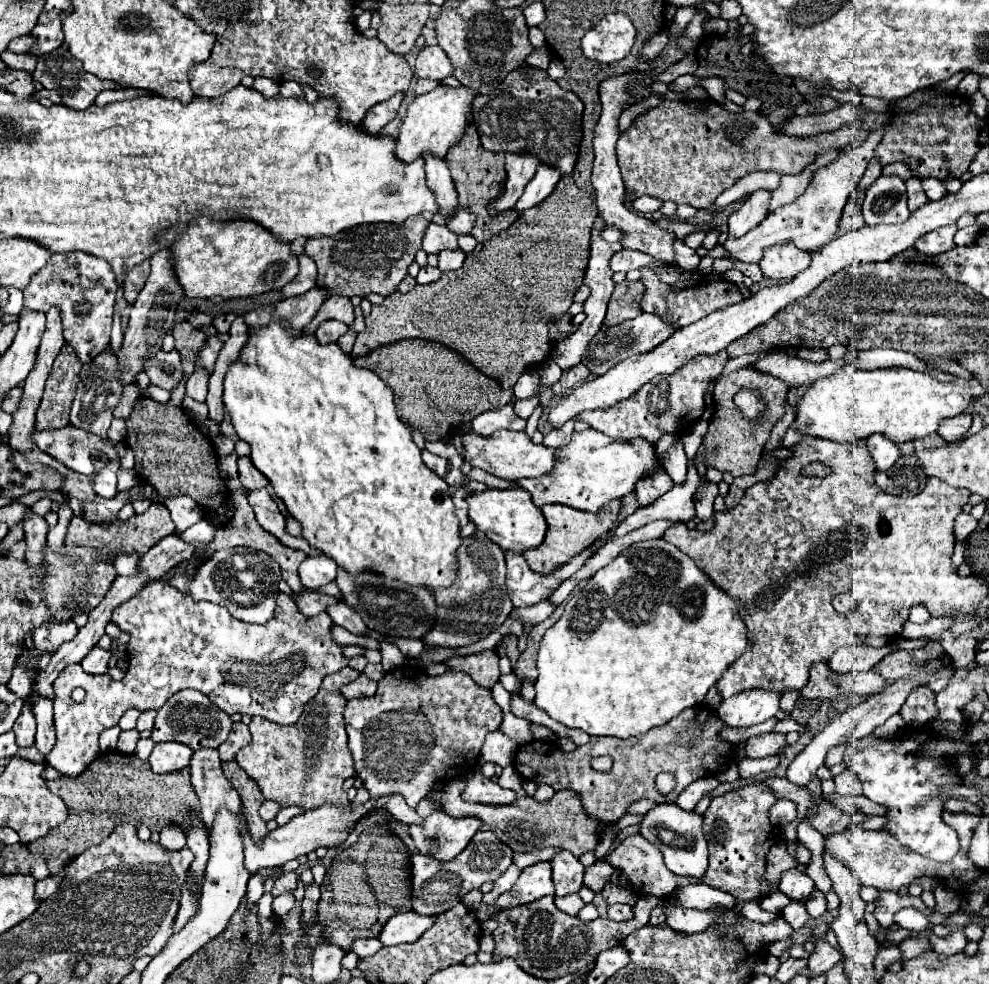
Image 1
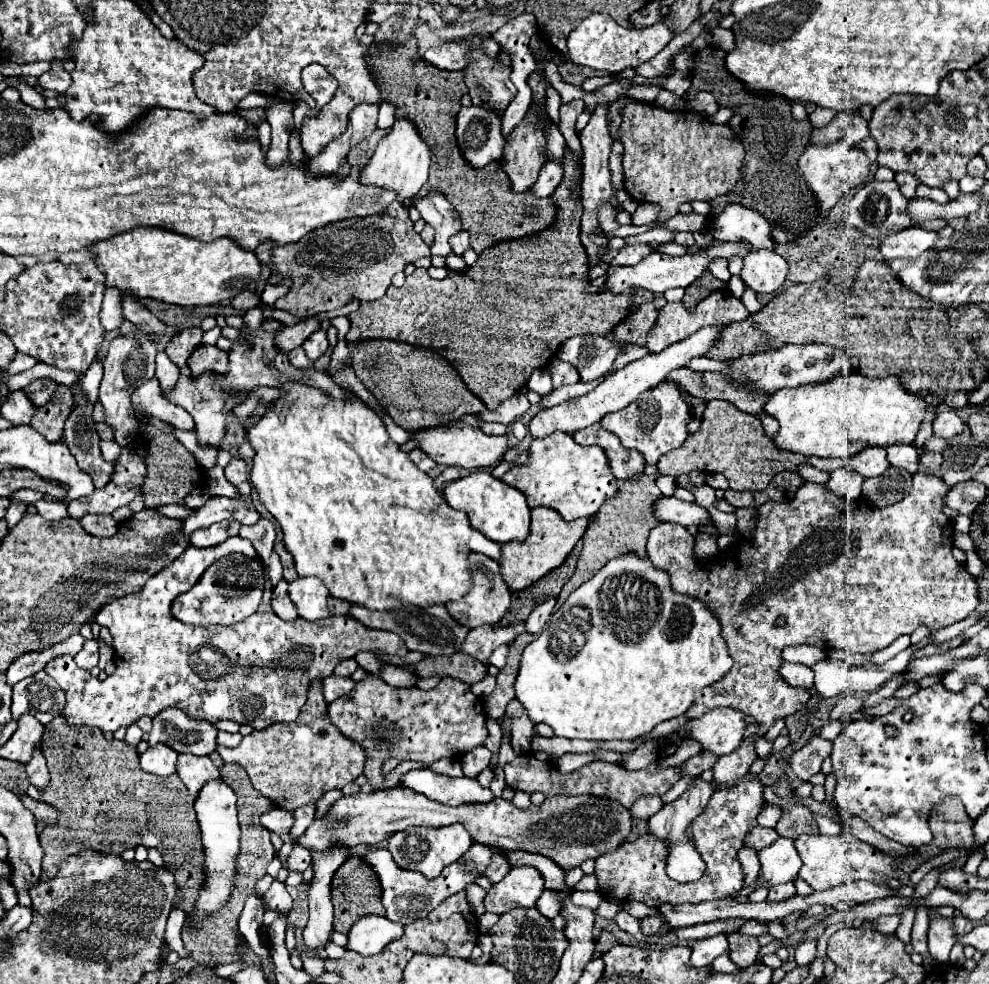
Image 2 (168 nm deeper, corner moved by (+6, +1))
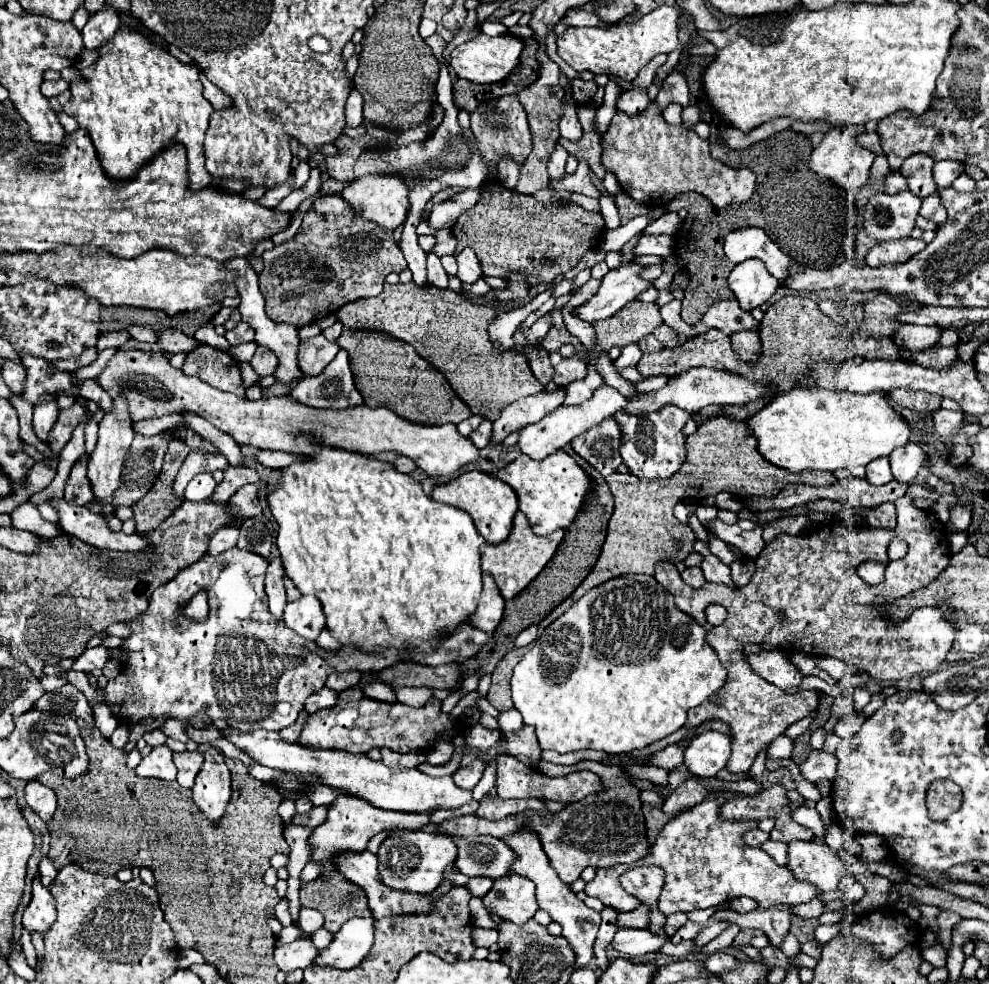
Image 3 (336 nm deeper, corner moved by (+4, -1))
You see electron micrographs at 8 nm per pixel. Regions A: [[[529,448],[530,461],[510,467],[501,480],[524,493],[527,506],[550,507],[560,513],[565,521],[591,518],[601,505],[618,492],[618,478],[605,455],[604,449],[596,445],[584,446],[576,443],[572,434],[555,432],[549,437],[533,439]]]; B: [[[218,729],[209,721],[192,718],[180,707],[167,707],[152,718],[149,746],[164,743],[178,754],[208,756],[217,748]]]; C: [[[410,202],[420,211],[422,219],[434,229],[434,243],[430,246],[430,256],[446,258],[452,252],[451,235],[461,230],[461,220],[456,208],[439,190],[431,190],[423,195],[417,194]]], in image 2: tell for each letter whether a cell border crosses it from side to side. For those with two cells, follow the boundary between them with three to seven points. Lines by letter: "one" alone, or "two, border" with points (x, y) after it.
A: one
B: one
C: one

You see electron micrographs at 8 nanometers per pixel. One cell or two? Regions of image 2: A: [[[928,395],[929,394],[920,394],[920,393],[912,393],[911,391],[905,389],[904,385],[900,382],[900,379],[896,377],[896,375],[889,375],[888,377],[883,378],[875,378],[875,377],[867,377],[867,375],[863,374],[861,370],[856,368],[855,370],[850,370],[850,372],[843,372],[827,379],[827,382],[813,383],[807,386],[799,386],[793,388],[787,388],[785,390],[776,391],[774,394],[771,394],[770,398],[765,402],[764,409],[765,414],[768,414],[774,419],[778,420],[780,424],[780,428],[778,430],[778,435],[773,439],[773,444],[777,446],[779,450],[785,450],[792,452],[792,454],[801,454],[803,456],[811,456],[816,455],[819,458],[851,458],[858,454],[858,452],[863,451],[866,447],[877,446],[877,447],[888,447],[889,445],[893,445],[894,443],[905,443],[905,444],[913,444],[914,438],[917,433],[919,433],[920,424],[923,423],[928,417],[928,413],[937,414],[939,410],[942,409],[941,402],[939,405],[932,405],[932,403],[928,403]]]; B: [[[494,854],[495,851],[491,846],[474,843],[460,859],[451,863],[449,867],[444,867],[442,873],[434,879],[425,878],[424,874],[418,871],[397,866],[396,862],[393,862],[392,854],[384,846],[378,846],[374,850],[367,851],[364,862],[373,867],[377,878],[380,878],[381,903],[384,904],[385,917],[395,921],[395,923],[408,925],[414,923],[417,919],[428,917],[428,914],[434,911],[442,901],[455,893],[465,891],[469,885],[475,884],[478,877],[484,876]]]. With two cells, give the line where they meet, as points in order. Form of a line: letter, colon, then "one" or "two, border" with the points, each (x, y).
A: one
B: one

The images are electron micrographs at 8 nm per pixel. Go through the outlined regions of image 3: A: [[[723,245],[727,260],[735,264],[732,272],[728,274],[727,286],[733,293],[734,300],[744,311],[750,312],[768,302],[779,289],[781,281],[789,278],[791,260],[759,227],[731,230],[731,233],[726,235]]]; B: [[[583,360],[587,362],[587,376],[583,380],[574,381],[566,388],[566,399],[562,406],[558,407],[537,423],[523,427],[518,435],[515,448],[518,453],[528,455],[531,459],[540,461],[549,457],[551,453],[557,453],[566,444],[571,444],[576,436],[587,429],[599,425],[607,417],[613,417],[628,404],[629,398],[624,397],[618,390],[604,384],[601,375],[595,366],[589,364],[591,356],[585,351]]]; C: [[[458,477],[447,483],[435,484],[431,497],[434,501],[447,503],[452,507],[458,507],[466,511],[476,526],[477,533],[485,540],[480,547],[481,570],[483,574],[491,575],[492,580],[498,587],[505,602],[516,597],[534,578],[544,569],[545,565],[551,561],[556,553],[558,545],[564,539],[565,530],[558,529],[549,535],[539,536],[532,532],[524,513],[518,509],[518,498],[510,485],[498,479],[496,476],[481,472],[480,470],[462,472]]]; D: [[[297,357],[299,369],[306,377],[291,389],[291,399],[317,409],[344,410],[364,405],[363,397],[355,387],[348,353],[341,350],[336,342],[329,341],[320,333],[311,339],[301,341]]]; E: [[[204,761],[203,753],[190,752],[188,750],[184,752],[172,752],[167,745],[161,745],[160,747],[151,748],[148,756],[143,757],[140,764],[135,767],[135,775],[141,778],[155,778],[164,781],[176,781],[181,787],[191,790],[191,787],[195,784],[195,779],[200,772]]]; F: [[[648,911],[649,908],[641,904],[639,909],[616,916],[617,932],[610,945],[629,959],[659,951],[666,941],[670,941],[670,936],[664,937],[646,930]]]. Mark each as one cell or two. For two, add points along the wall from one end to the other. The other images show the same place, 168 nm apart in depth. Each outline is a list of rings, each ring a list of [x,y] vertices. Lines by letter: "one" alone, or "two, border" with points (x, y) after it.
A: two, border (735, 264), (748, 258), (758, 258), (766, 270), (780, 282)
B: two, border (603, 384), (600, 384), (593, 391), (590, 398), (581, 404), (563, 405)
C: two, border (518, 509), (513, 514), (511, 528), (507, 536), (497, 543), (485, 542)
D: two, border (341, 350), (318, 374), (306, 377)
E: two, border (173, 752), (172, 760), (176, 768), (175, 780)
F: two, border (644, 928), (623, 927), (617, 930)

